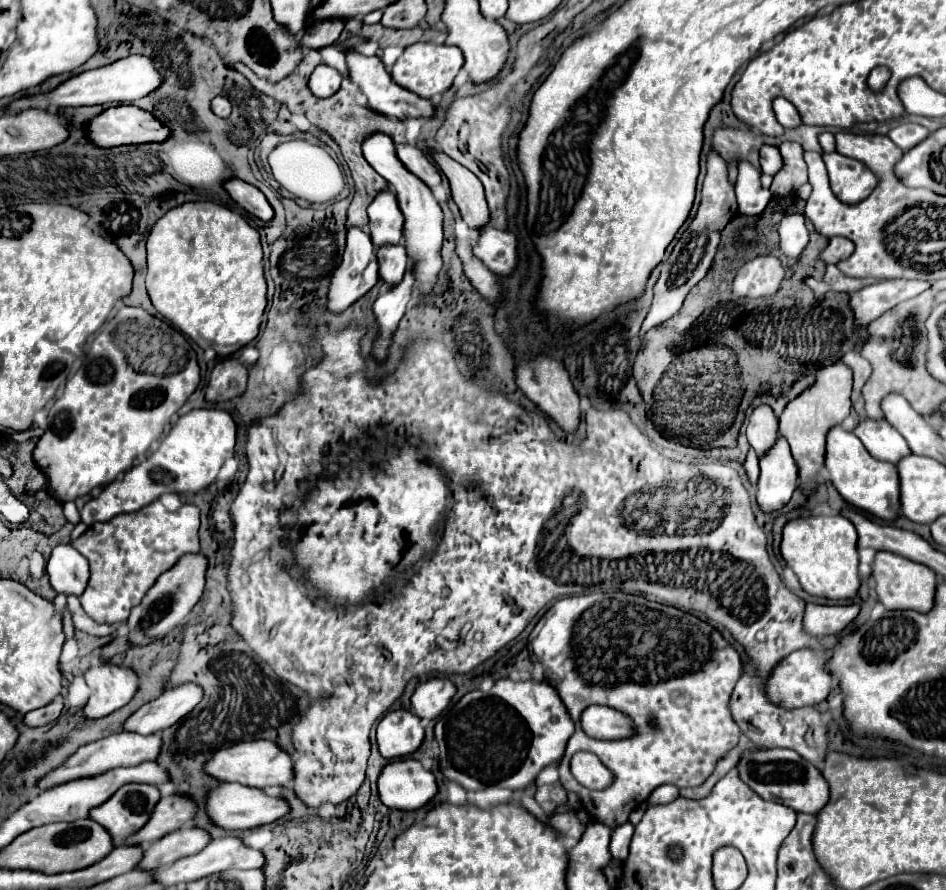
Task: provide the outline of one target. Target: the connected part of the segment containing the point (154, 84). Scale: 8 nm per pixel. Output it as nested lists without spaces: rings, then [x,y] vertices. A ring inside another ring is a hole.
[[[132,54],[126,58],[120,58],[108,66],[82,72],[68,82],[60,84],[50,94],[40,94],[32,98],[20,98],[16,100],[8,112],[22,112],[26,108],[76,108],[76,106],[92,106],[92,104],[106,104],[106,102],[136,102],[148,94],[152,94],[156,88],[164,84],[162,72],[154,66],[154,62],[144,54]]]

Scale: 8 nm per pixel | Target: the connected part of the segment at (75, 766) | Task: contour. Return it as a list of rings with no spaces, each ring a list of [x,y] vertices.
[[[120,732],[120,734],[112,734],[108,738],[96,740],[92,744],[80,746],[70,758],[66,758],[62,762],[62,766],[54,768],[54,772],[48,772],[46,776],[42,776],[42,780],[38,780],[38,790],[44,792],[44,790],[58,786],[62,782],[98,776],[98,774],[104,774],[104,772],[118,768],[118,766],[136,766],[136,764],[142,764],[146,760],[156,760],[156,756],[160,752],[160,744],[162,744],[162,740],[158,734],[142,736],[142,734],[134,734],[134,732]]]

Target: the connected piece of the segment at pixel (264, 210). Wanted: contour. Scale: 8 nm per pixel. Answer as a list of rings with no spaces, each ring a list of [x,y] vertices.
[[[230,178],[224,182],[226,192],[232,196],[234,202],[244,206],[252,216],[260,220],[270,220],[274,216],[274,210],[270,208],[268,198],[252,184],[240,180],[240,178]]]

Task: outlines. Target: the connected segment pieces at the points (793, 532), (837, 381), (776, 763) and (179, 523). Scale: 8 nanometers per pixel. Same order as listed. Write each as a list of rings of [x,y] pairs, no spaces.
[[[832,514],[788,520],[782,530],[780,554],[808,594],[828,600],[846,600],[856,596],[860,586],[856,532],[854,524],[844,516]]]
[[[838,360],[830,366],[818,370],[816,380],[808,386],[798,398],[790,400],[780,416],[780,434],[788,440],[792,448],[792,456],[800,470],[800,488],[808,494],[816,488],[816,474],[824,466],[824,448],[826,448],[826,432],[842,424],[842,420],[850,414],[850,394],[852,394],[852,368]]]
[[[786,748],[750,750],[742,756],[738,770],[740,770],[740,778],[746,780],[746,784],[764,800],[782,802],[796,812],[814,814],[814,816],[828,804],[830,798],[828,782],[820,776],[820,770],[816,766],[812,766],[794,750],[786,750]]]
[[[160,500],[148,504],[146,508],[142,508],[142,512],[134,512],[134,516],[116,516],[110,522],[92,524],[80,538],[72,542],[72,546],[90,562],[90,580],[80,596],[86,614],[100,624],[126,622],[130,610],[142,602],[144,594],[152,588],[152,584],[162,572],[170,570],[182,558],[182,554],[196,554],[200,550],[198,528],[200,528],[200,510],[196,506],[184,504],[180,510],[168,512]]]

